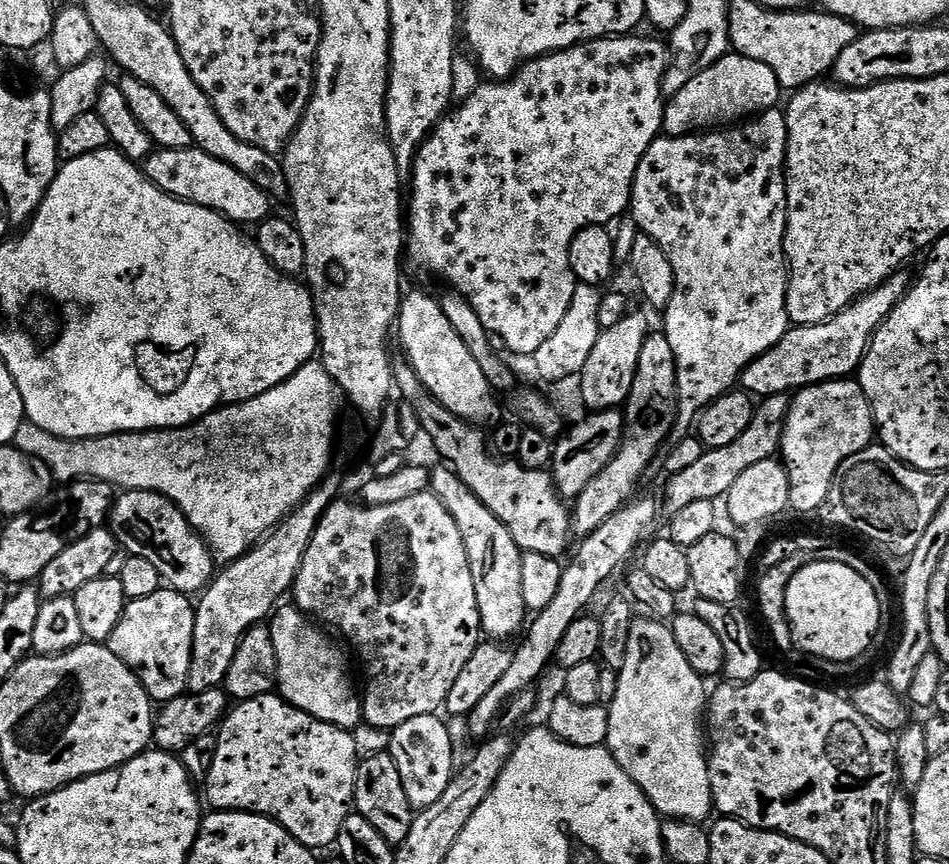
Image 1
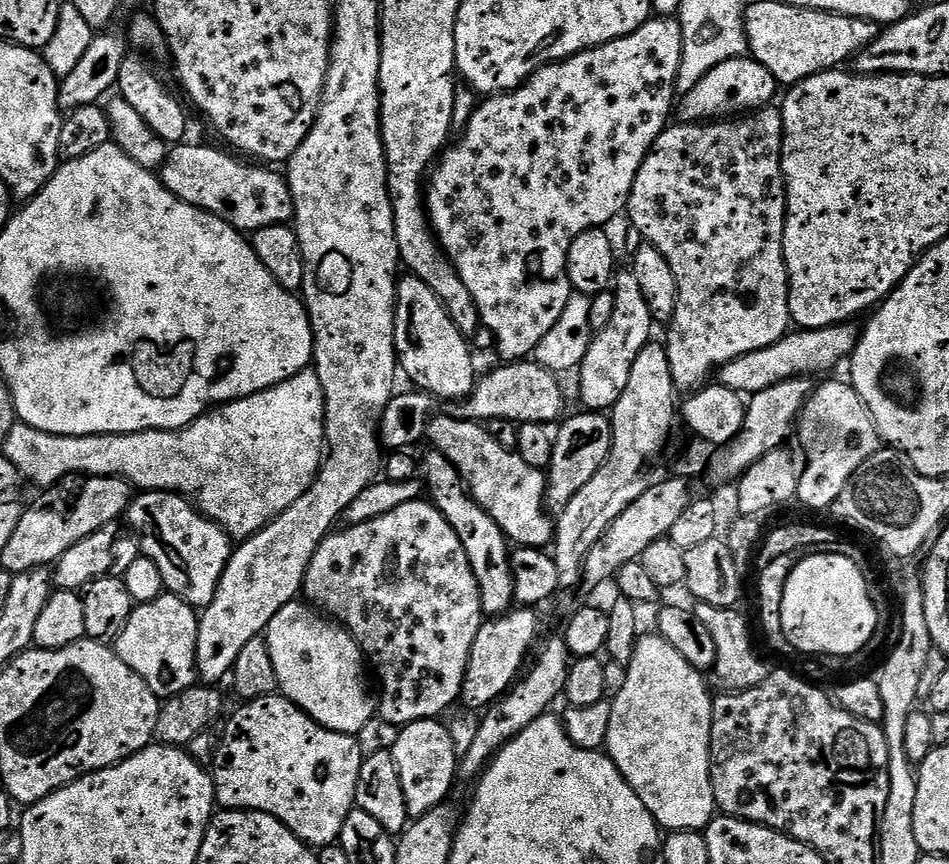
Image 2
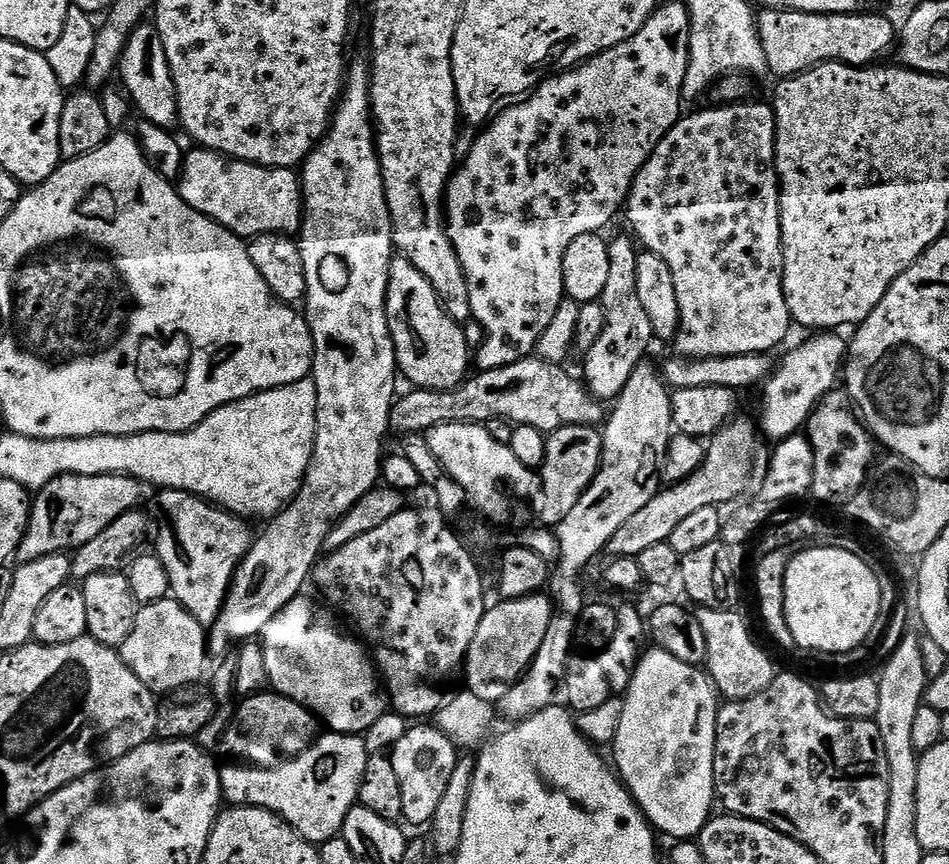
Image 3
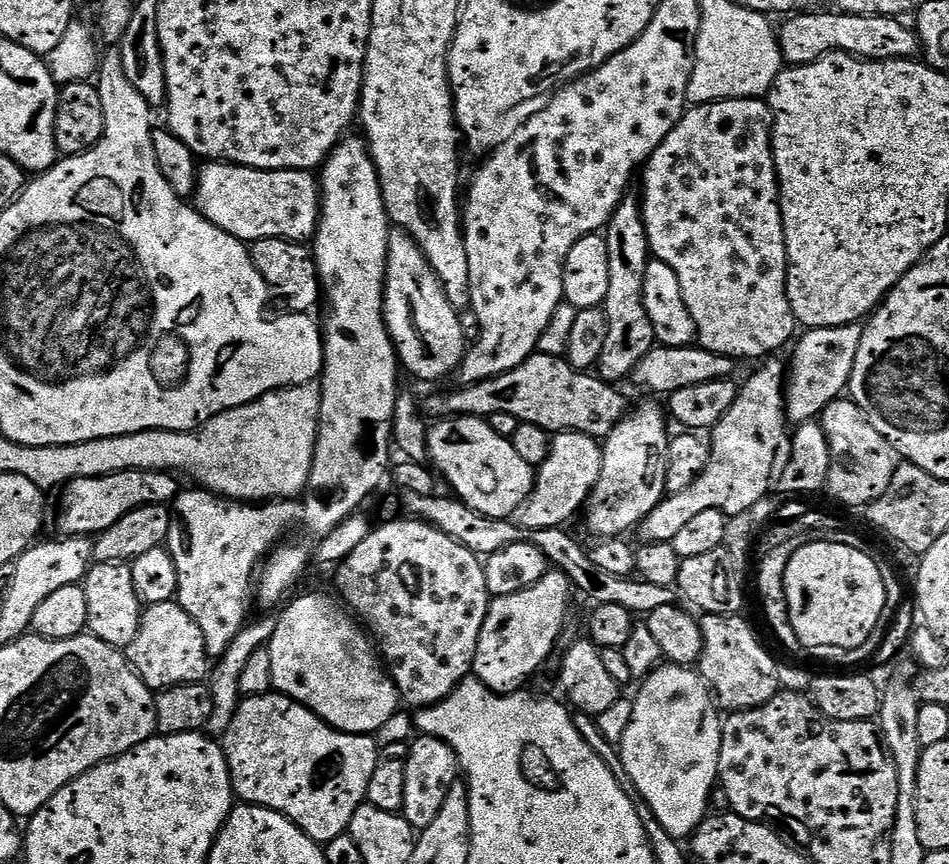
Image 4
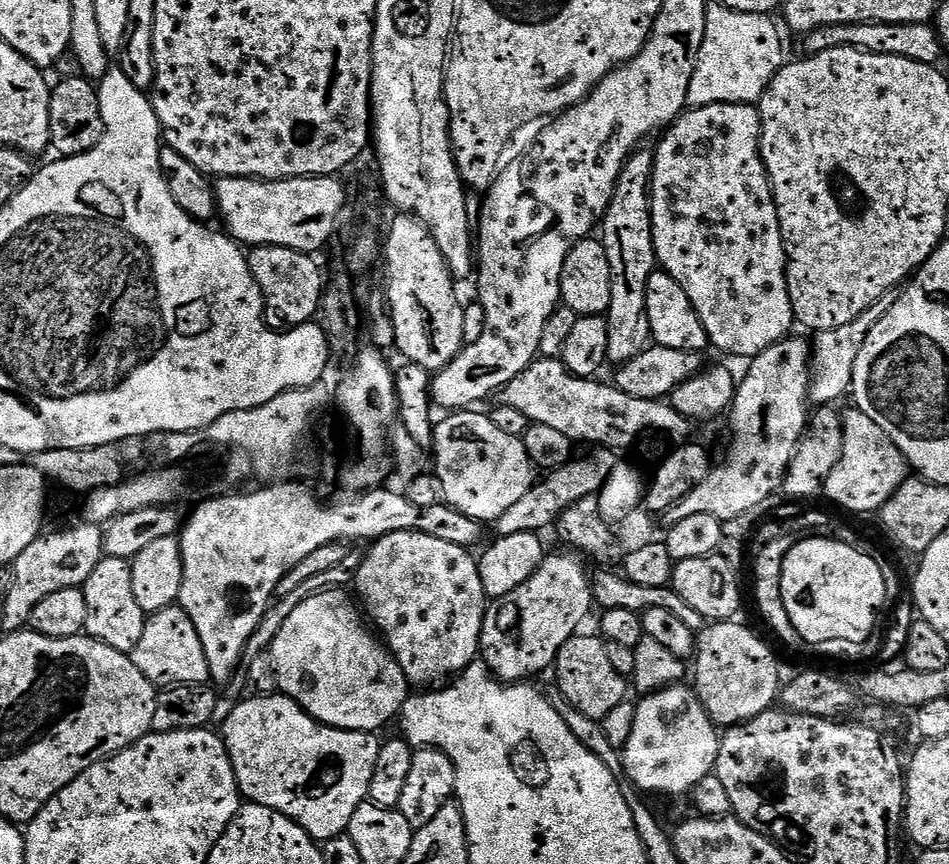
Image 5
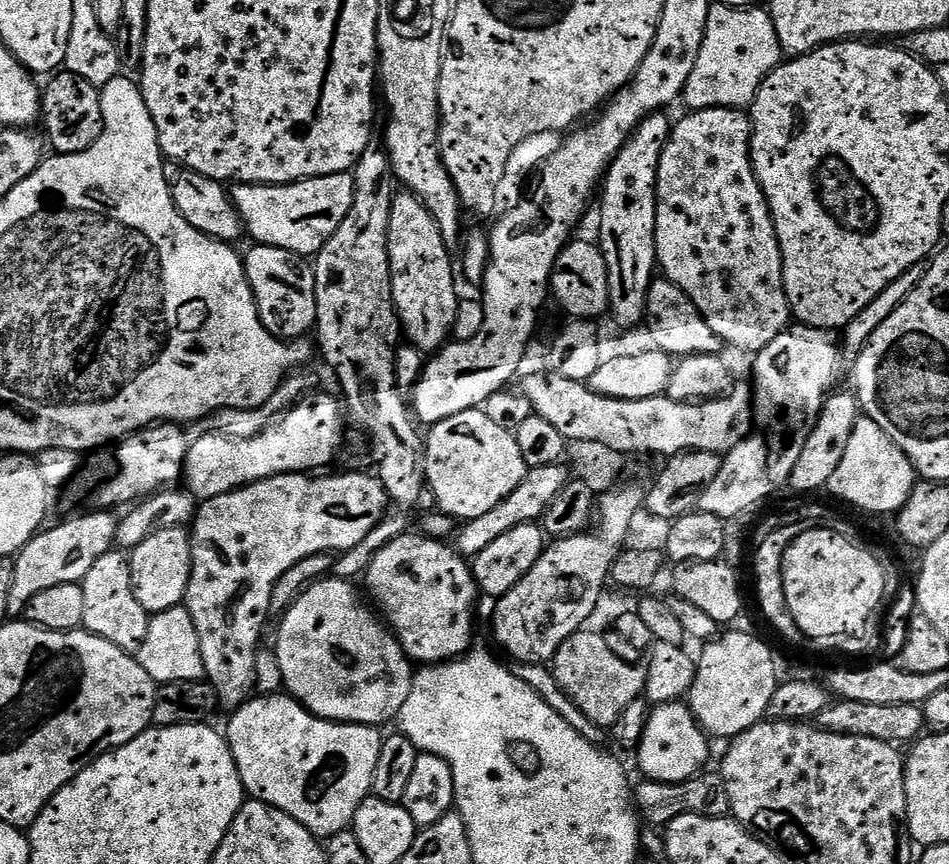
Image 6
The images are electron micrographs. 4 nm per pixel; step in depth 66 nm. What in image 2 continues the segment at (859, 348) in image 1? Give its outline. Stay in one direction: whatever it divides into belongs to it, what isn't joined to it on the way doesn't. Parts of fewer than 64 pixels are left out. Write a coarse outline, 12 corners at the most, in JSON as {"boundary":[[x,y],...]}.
{"boundary":[[851,323],[796,330],[734,358],[719,383],[769,390],[851,357]]}

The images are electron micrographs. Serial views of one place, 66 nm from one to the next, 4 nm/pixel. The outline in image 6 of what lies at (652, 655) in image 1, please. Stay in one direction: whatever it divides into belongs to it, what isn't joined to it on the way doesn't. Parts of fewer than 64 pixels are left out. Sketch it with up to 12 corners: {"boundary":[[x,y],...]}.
{"boundary":[[687,703],[657,704],[634,756],[647,779],[682,783],[709,737]]}

